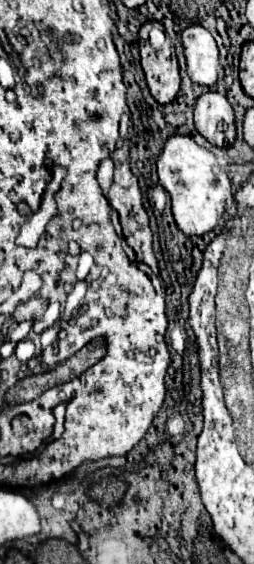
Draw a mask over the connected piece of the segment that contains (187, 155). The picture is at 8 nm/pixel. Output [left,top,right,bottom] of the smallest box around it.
[156,134,232,236]

